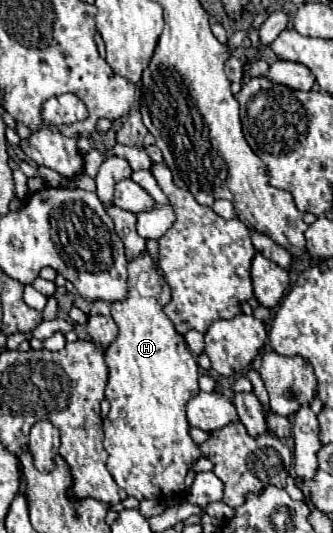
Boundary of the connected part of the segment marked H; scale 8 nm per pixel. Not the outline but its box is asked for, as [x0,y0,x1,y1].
[103,252,203,500]

